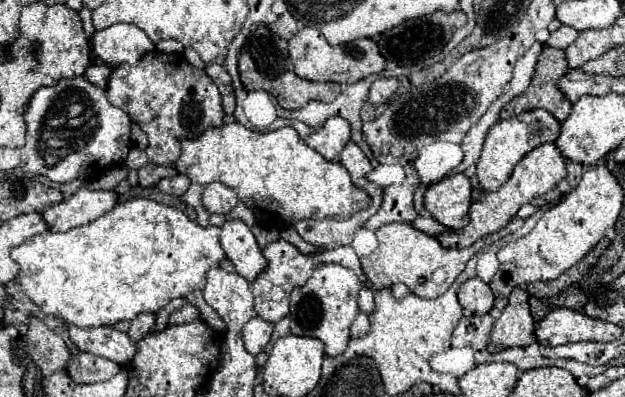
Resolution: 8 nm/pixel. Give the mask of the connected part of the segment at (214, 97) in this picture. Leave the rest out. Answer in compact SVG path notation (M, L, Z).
M148 52L136 64L120 64L108 80L110 104L124 108L128 116L148 134L146 154L152 164L172 166L180 158L180 140L196 138L210 126L222 126L224 110L218 86L210 76L192 66L182 54Z

